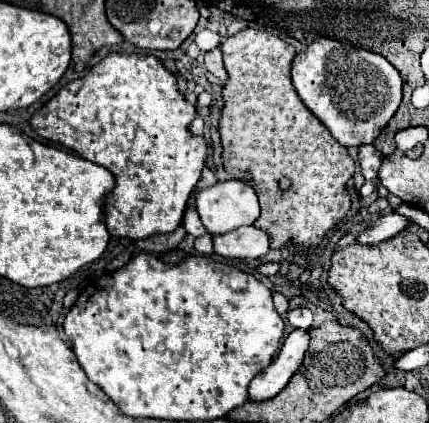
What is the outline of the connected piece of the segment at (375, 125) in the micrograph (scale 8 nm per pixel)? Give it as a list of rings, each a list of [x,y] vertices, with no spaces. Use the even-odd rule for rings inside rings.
[[[324,36],[296,54],[292,62],[292,82],[308,110],[346,148],[372,144],[402,100],[402,78],[384,56]]]

